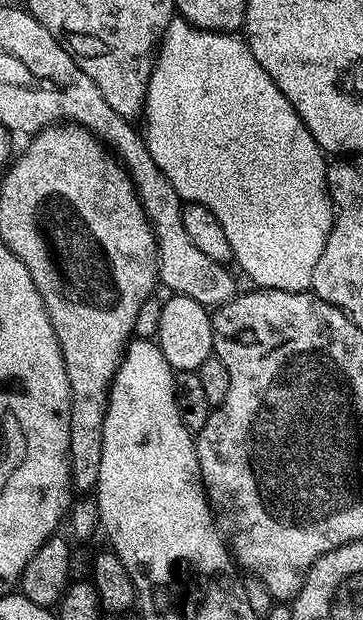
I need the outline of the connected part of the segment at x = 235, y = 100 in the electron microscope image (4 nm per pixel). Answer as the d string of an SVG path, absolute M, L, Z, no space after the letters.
M175 17L170 20L170 24L166 26L166 32L162 35L160 46L156 52L154 68L150 74L148 81L148 89L146 90L146 101L144 104L144 120L146 119L146 131L144 127L144 138L146 140L146 148L148 153L152 153L152 161L156 161L156 165L164 173L164 177L168 177L168 181L172 181L172 189L176 189L176 193L186 203L199 203L204 205L204 209L208 209L212 213L212 217L216 217L216 221L220 221L220 229L224 229L224 234L228 236L228 245L232 245L232 253L234 254L233 262L238 263L237 270L247 275L251 279L255 288L261 289L284 289L285 291L310 291L310 282L312 281L312 269L316 269L316 261L320 261L320 253L324 253L324 245L328 241L328 233L334 224L334 205L330 202L330 191L326 188L326 169L328 166L327 156L321 147L312 137L312 133L304 125L304 121L300 117L300 113L296 113L296 109L292 109L292 101L288 101L288 97L284 97L284 93L280 93L280 89L276 89L276 81L272 81L272 77L268 77L268 73L264 73L264 65L260 65L260 61L256 61L256 57L252 57L252 49L248 46L245 38L239 37L234 33L223 33L220 31L201 31L199 27L193 27L187 19Z

